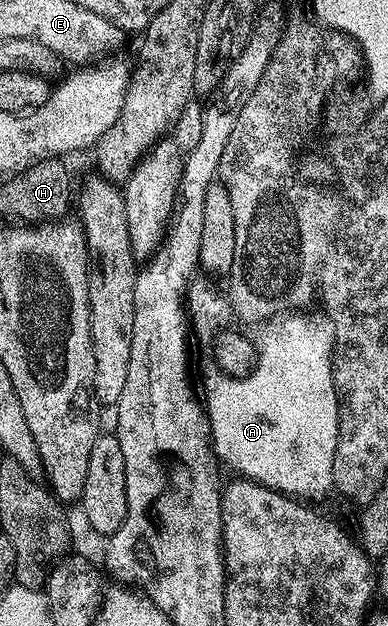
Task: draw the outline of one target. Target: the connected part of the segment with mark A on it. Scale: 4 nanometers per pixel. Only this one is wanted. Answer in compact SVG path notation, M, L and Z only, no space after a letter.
M293 312L280 320L274 321L268 327L265 339L259 342L257 364L245 378L231 378L217 376L217 379L209 386L209 391L203 394L203 405L209 412L209 432L213 435L213 448L218 455L225 454L225 458L238 470L238 475L246 479L260 482L268 486L270 490L282 492L297 492L305 488L317 488L328 483L333 476L333 447L335 445L335 415L337 413L337 389L333 386L333 325L324 313L309 314L313 312Z

